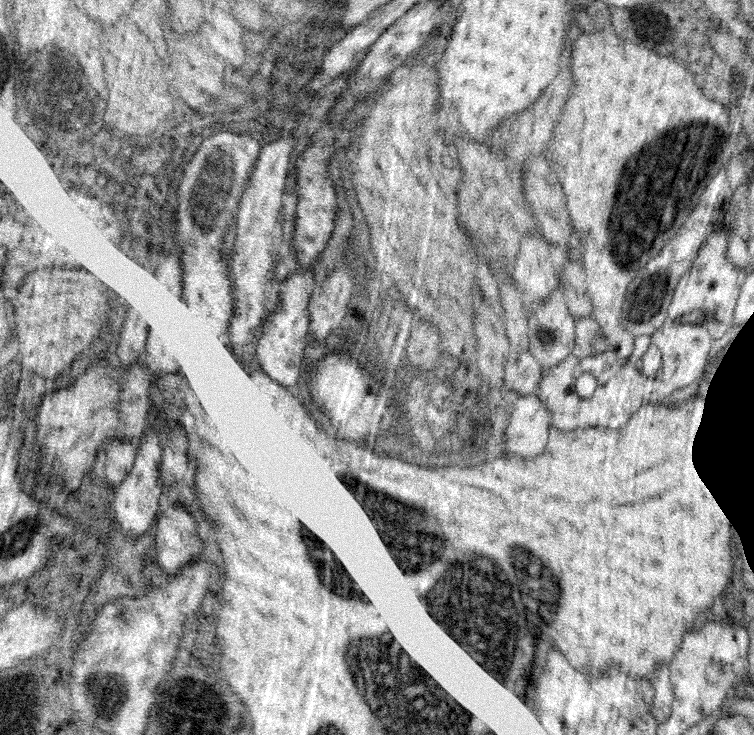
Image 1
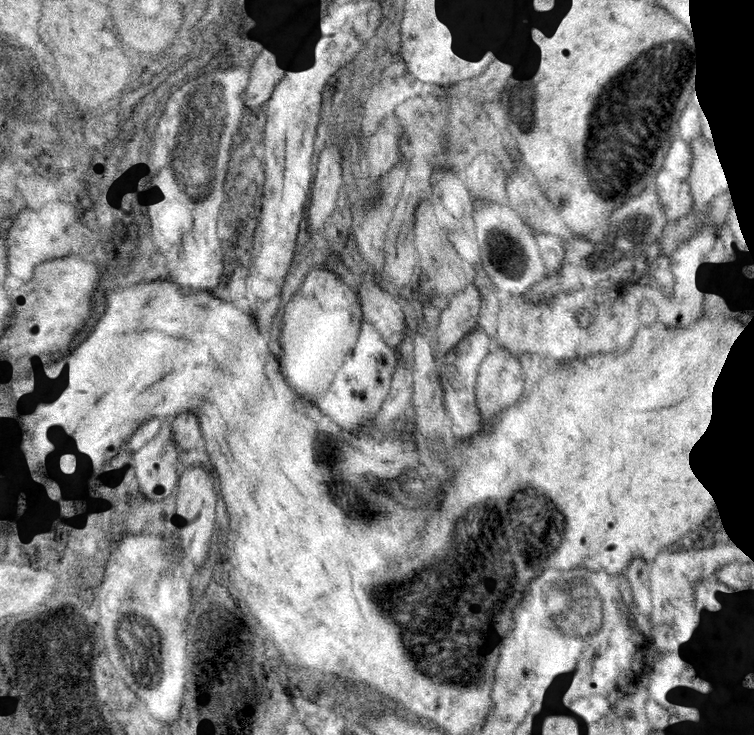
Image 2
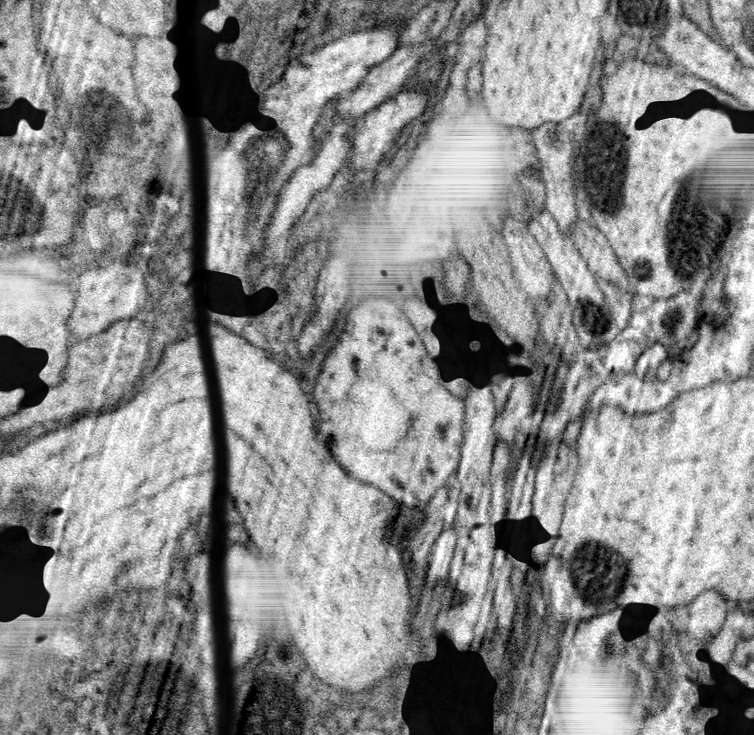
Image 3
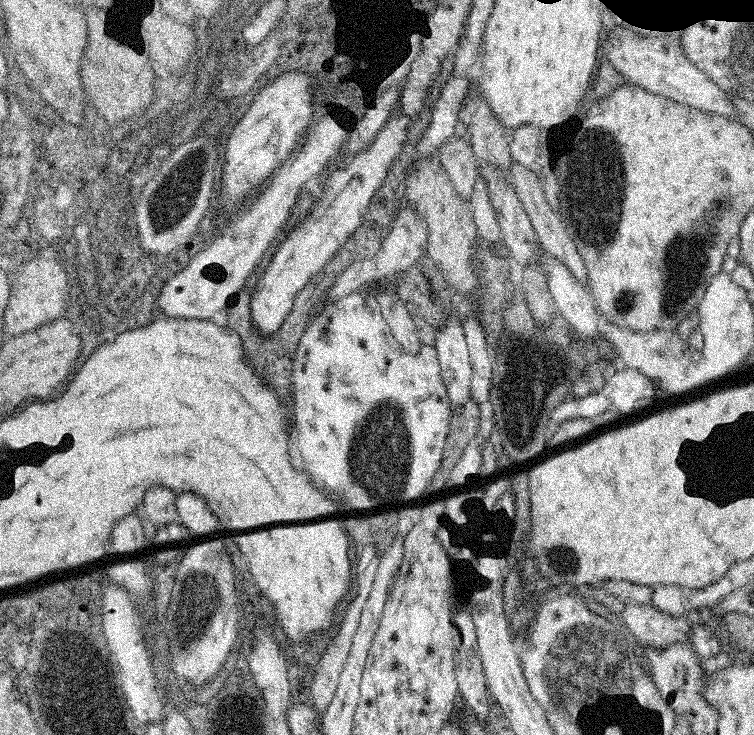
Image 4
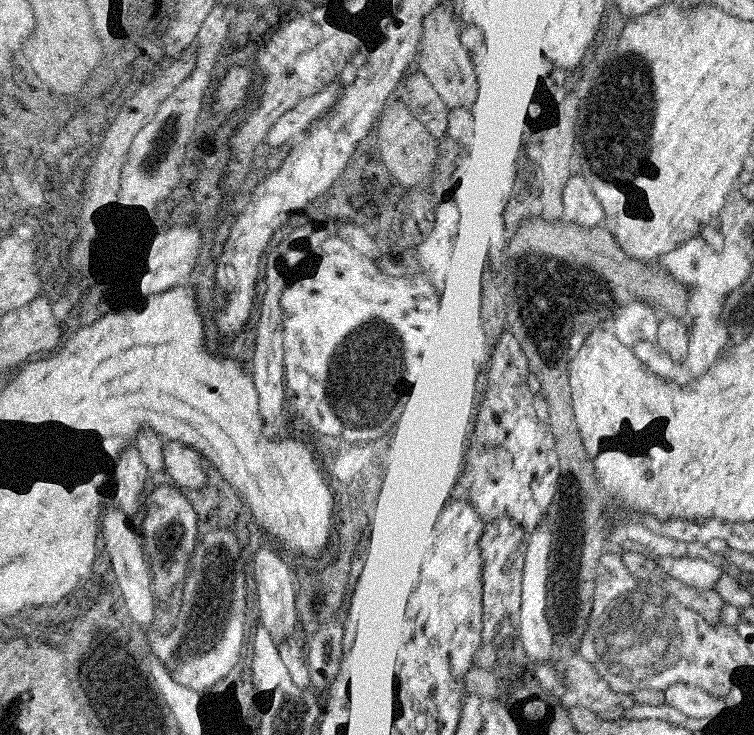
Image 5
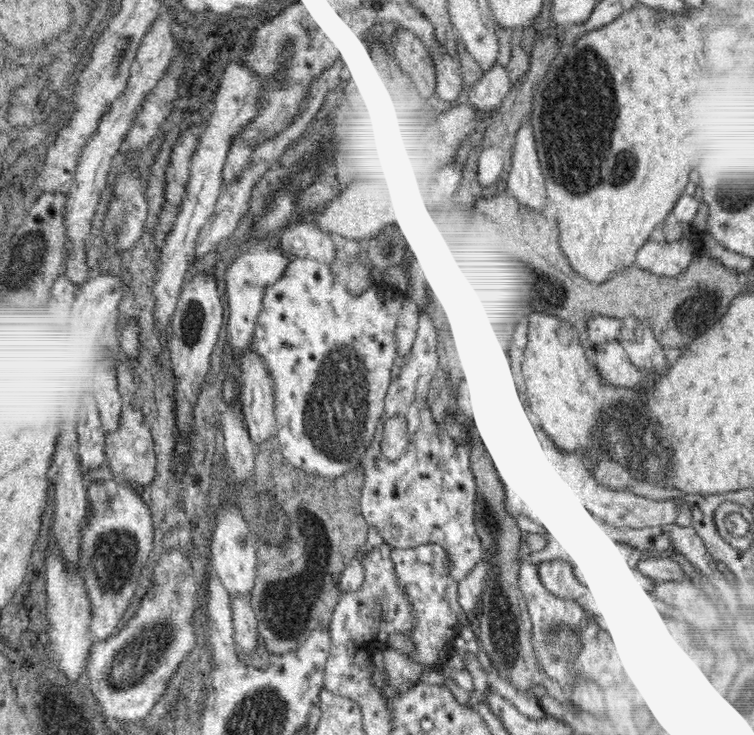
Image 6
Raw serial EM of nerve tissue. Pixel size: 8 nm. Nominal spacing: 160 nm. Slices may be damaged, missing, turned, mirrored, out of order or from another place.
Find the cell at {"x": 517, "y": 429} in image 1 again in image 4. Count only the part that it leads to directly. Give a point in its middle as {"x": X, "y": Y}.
{"x": 504, "y": 676}

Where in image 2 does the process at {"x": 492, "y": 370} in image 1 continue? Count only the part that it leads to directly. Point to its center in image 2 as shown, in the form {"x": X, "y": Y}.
{"x": 443, "y": 263}

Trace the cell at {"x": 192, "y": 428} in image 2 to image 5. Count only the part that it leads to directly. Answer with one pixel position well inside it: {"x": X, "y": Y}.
{"x": 186, "y": 466}

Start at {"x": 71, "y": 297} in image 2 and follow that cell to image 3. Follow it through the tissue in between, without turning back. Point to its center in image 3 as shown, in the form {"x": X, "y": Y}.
{"x": 102, "y": 371}

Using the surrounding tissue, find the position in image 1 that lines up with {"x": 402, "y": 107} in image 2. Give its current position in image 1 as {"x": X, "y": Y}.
{"x": 439, "y": 134}

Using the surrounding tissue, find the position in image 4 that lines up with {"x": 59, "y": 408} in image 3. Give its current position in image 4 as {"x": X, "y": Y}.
{"x": 16, "y": 398}

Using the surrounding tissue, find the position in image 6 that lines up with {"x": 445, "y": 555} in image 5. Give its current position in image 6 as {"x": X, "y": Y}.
{"x": 376, "y": 563}

